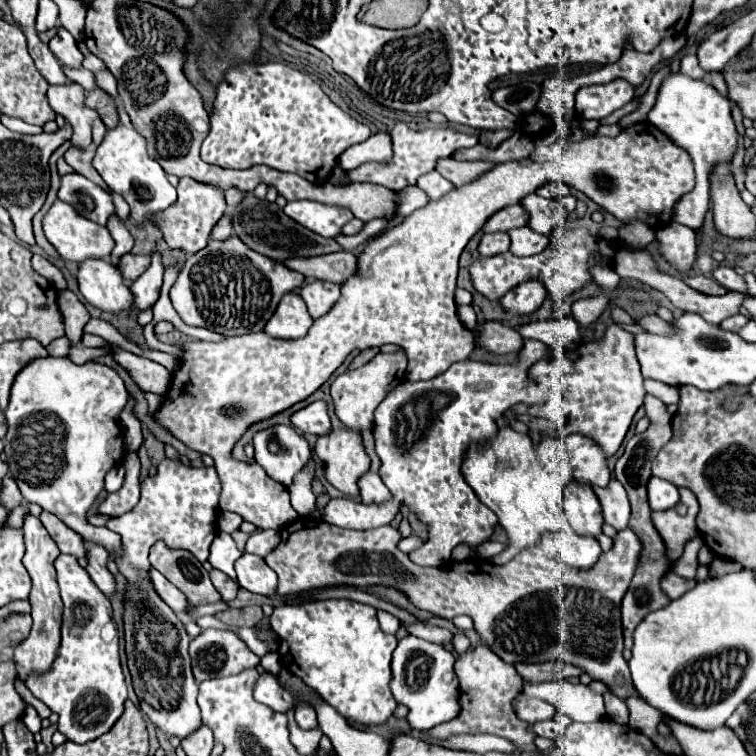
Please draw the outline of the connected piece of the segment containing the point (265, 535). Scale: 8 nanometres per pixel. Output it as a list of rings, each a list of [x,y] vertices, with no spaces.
[[[269,529],[269,531],[255,531],[247,545],[245,545],[245,551],[247,553],[255,553],[255,555],[261,555],[261,557],[267,557],[269,551],[275,549],[275,545],[279,543],[279,533]]]

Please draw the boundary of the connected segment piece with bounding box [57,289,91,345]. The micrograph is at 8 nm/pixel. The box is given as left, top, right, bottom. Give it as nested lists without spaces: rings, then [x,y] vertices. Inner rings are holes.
[[[69,289],[57,291],[57,305],[59,305],[59,311],[61,311],[63,321],[65,321],[65,335],[71,339],[73,345],[79,343],[81,325],[85,325],[89,321],[89,317],[91,317],[87,307]]]

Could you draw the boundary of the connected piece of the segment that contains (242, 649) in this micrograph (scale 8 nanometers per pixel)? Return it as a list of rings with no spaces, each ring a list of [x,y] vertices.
[[[203,629],[189,645],[189,655],[193,661],[193,675],[201,683],[205,679],[213,677],[227,677],[237,675],[243,669],[253,669],[261,663],[261,657],[257,657],[245,641],[231,629]]]

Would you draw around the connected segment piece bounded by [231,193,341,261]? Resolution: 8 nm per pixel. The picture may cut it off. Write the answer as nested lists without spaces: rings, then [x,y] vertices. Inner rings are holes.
[[[251,193],[245,195],[243,203],[235,207],[231,215],[233,215],[233,229],[239,235],[239,239],[243,239],[243,243],[253,251],[259,251],[261,255],[275,261],[287,261],[293,257],[315,257],[341,249],[333,239],[309,231],[307,227],[299,225],[289,215],[285,215],[275,203],[269,203],[267,199],[257,199]]]

